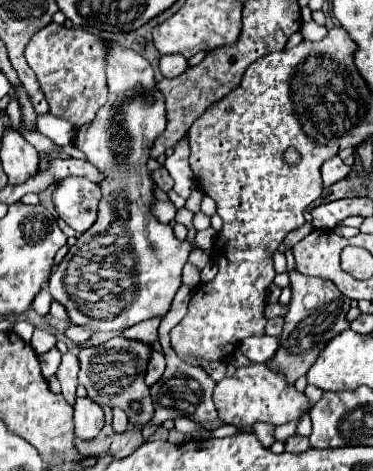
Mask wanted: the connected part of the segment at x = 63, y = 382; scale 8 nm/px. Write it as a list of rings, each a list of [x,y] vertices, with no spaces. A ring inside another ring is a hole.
[[[66,352],[62,356],[56,378],[58,378],[60,386],[62,386],[64,400],[70,406],[74,406],[74,402],[76,402],[76,386],[78,386],[78,358],[72,352]]]

